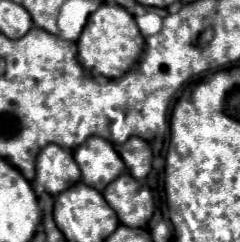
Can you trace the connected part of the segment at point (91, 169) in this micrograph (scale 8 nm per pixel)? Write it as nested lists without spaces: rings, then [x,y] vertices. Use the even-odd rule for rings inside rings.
[[[90,137],[74,151],[74,157],[80,165],[82,181],[86,185],[92,185],[100,193],[126,169],[122,157],[114,151],[112,143],[102,137]]]

